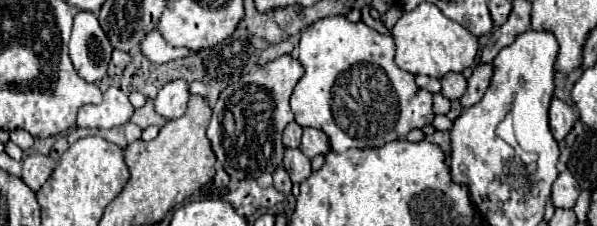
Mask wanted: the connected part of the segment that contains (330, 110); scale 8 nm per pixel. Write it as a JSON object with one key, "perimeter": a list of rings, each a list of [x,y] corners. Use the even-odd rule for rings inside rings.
{"perimeter":[[[332,16],[332,18],[322,18],[322,20],[316,20],[314,24],[310,24],[302,36],[300,36],[300,44],[298,44],[298,62],[300,66],[304,68],[304,76],[298,80],[298,84],[294,86],[294,92],[292,92],[292,98],[290,98],[290,104],[292,104],[292,112],[296,116],[296,122],[300,126],[312,126],[312,128],[318,128],[322,132],[326,132],[328,136],[328,142],[330,142],[330,150],[332,152],[346,152],[350,148],[376,148],[376,146],[384,146],[392,140],[400,140],[400,138],[406,138],[406,134],[412,130],[412,128],[424,128],[428,124],[432,124],[434,120],[434,112],[432,112],[432,94],[426,92],[426,90],[420,90],[416,84],[414,84],[414,76],[410,72],[404,72],[396,66],[394,62],[394,40],[392,36],[388,34],[378,34],[376,30],[368,28],[364,22],[350,22],[346,20],[344,16]]]}

